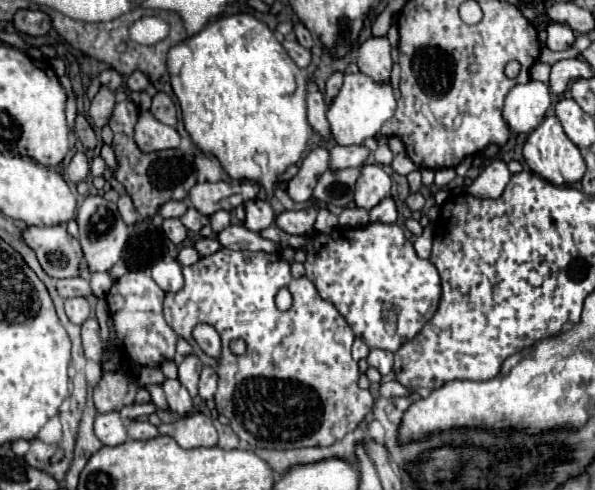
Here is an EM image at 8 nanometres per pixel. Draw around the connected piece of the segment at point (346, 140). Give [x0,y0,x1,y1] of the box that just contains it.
[326,73,396,147]

